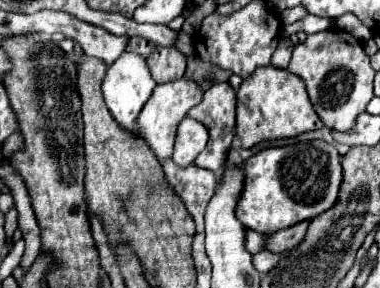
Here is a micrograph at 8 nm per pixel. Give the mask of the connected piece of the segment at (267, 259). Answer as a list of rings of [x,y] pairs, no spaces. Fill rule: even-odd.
[[[263,250],[253,255],[253,265],[259,272],[269,272],[281,259],[285,258],[288,253],[289,251],[281,254],[274,254],[270,251]]]

